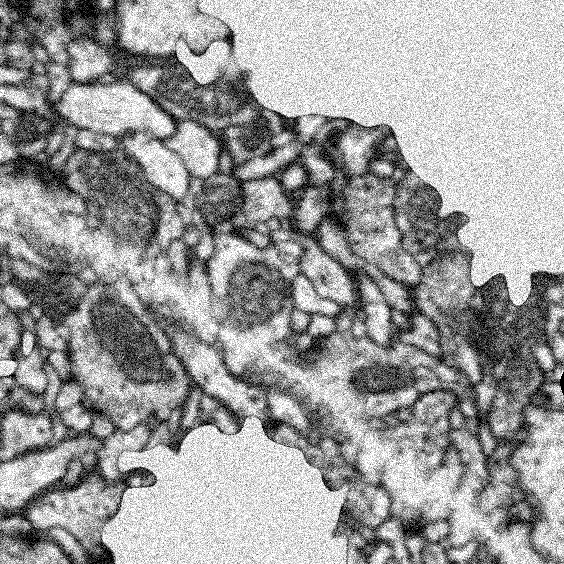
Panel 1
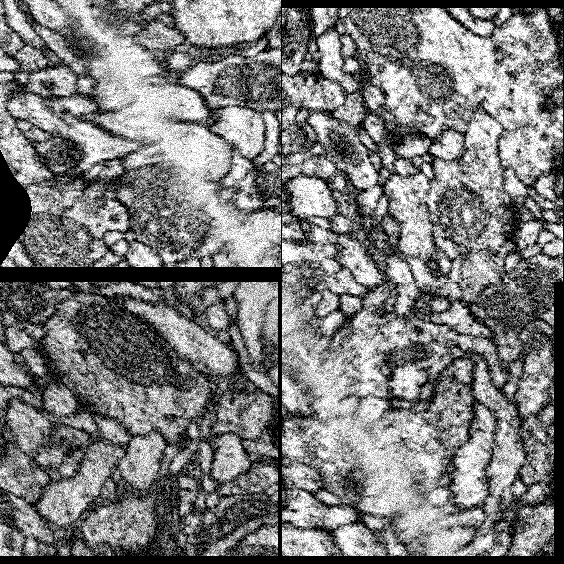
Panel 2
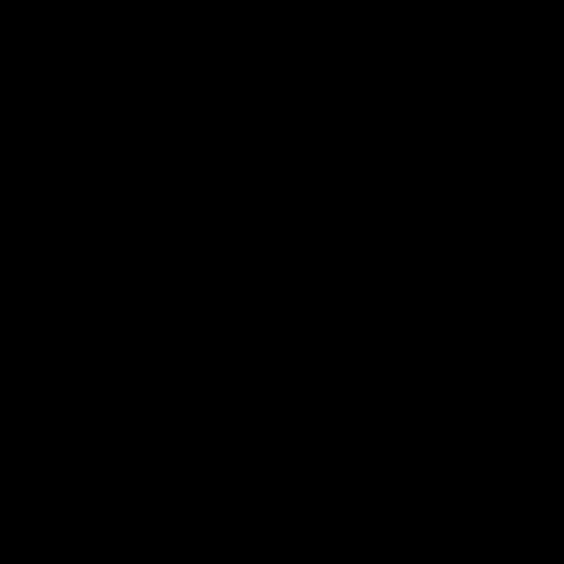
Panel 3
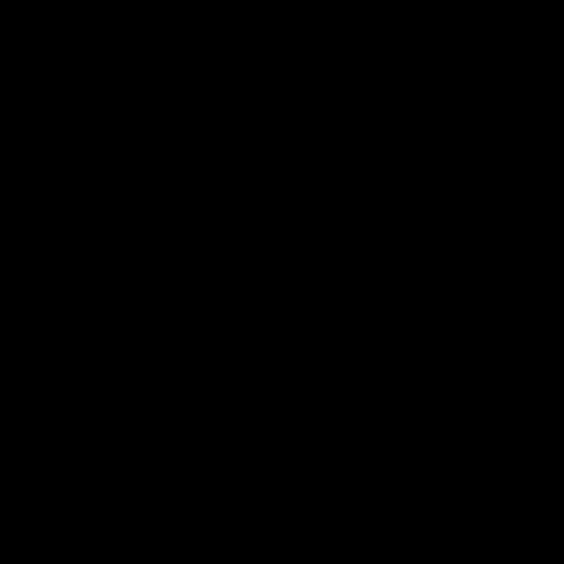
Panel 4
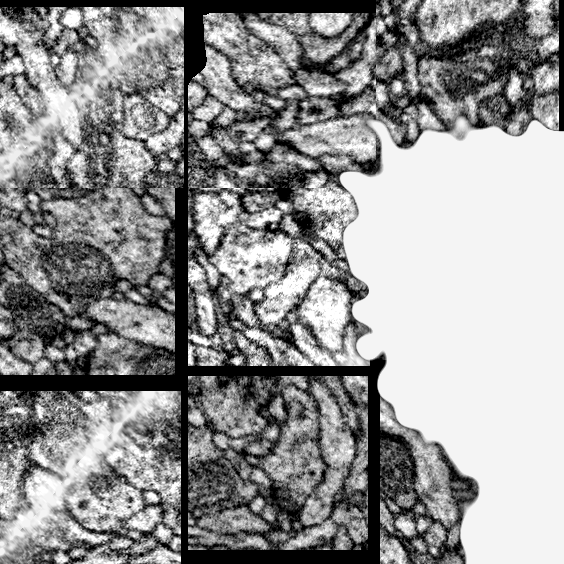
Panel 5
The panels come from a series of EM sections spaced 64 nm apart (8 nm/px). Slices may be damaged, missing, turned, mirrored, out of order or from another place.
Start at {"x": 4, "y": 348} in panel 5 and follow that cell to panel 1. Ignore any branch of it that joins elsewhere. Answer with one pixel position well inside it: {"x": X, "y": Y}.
{"x": 27, "y": 366}

